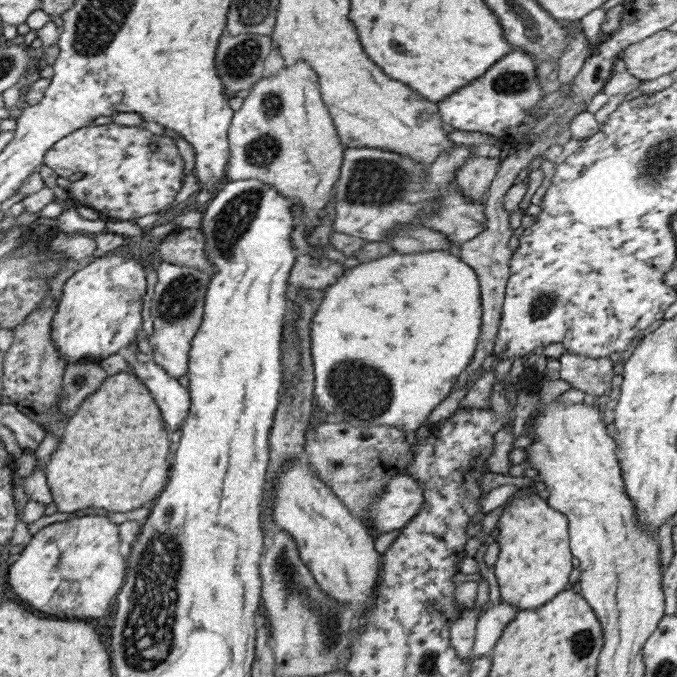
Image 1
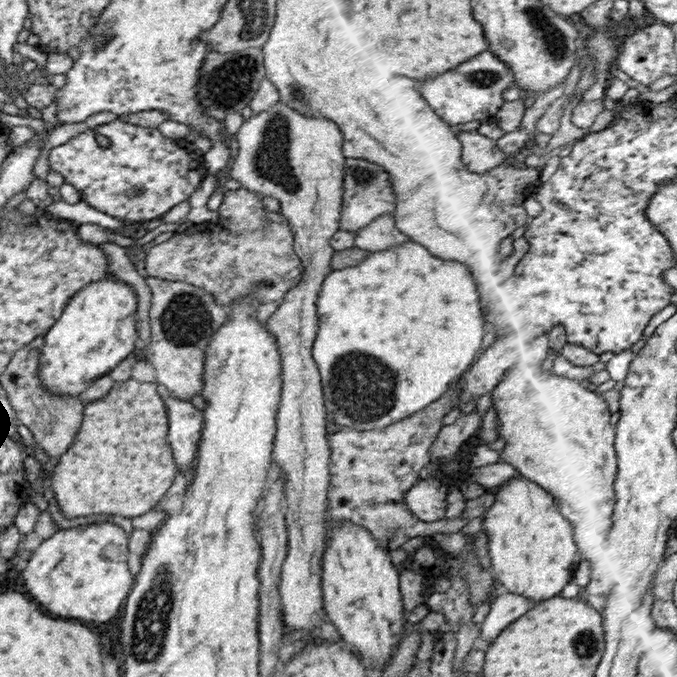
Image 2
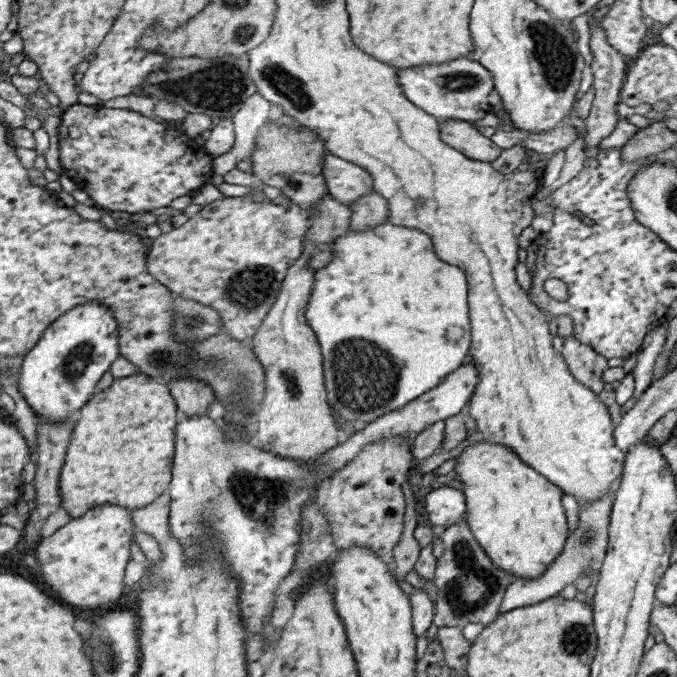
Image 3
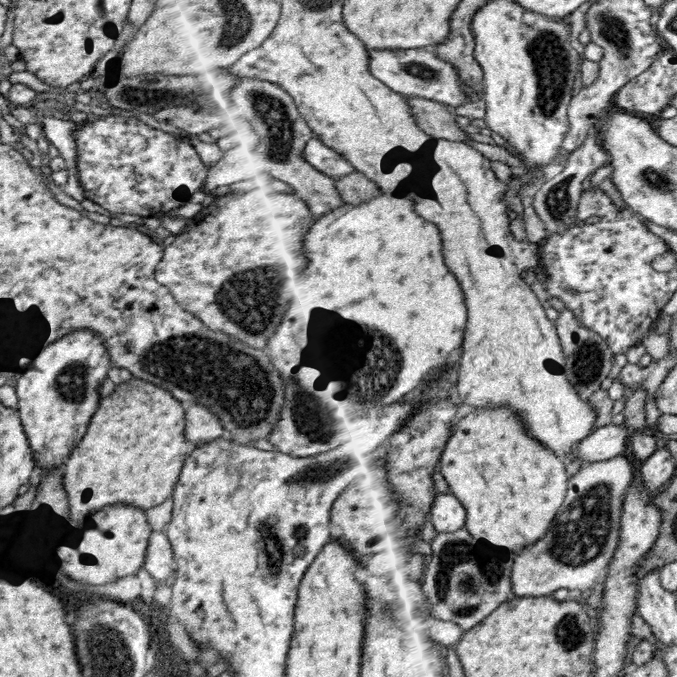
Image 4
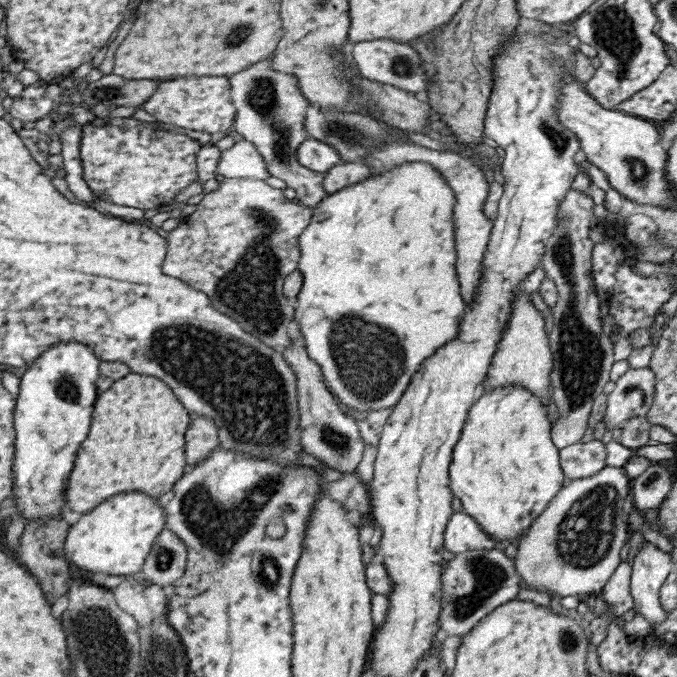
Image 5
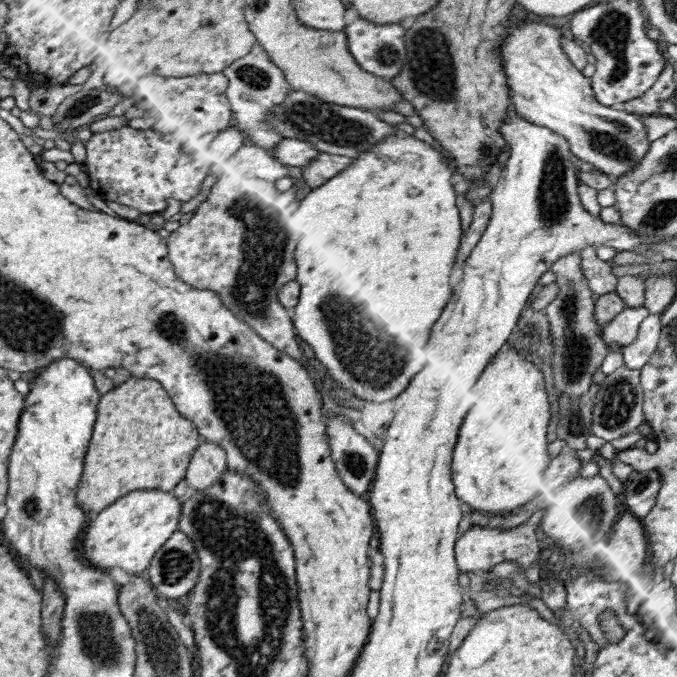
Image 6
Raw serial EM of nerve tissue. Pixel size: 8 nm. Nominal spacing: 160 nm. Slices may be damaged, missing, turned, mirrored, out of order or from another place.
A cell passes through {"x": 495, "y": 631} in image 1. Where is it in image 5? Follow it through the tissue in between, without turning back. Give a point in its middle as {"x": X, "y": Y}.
{"x": 571, "y": 549}

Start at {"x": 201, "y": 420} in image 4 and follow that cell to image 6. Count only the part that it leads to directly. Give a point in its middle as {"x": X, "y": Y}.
{"x": 208, "y": 464}

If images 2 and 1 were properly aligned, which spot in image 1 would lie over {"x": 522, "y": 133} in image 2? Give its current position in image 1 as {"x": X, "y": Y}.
{"x": 525, "y": 138}

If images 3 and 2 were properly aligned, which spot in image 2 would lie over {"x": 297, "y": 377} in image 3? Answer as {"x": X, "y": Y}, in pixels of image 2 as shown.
{"x": 300, "y": 382}

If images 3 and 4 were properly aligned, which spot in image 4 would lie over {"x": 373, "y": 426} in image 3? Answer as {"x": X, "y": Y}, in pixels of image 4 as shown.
{"x": 370, "y": 420}

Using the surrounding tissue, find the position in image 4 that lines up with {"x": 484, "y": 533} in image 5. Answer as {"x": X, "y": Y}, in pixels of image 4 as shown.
{"x": 482, "y": 527}

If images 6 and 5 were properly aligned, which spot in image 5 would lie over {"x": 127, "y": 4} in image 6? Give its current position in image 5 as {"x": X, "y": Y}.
{"x": 130, "y": 7}

